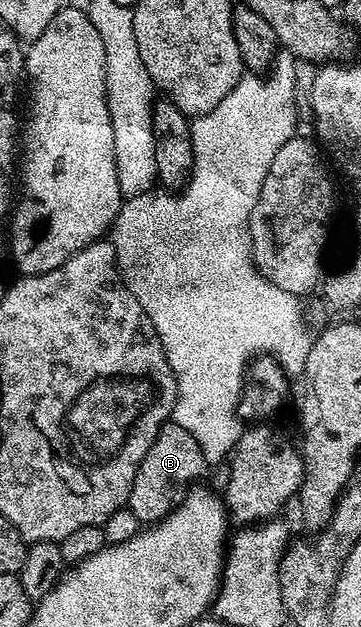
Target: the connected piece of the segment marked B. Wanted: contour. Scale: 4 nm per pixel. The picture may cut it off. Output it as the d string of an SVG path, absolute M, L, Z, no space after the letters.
M173 422L163 424L160 434L156 434L156 442L148 446L148 454L144 454L140 470L136 470L128 505L130 512L136 514L139 525L157 524L173 508L178 507L191 485L201 481L198 479L206 471L208 465L204 454L200 454L200 446L196 446L196 438L192 438L192 434L184 430L184 426Z

